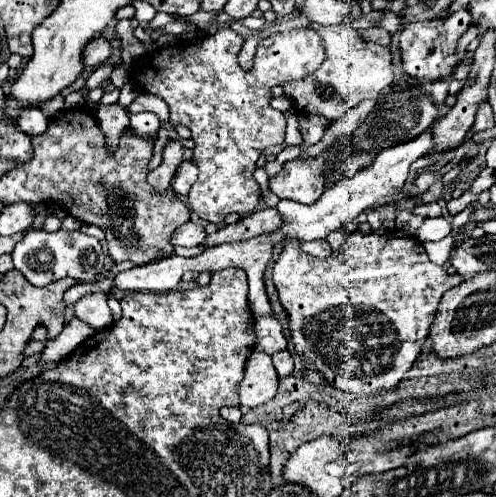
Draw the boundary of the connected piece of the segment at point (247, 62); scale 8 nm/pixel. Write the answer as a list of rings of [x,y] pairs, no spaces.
[[[255,32],[253,36],[245,38],[245,44],[239,52],[239,64],[243,70],[251,70],[253,68],[253,56],[255,56],[255,50],[257,50],[257,42],[261,40],[261,32]]]

